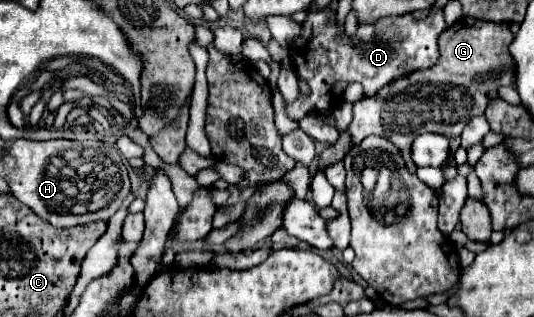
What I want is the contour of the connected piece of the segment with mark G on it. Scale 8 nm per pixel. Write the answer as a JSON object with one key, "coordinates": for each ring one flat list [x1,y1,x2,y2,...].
{"coordinates":[[460,18,440,34,440,58,434,66,398,78,396,82,378,90,374,96,362,98,354,104,354,120,352,126,346,128,352,146,370,134,384,136,400,150,406,168,412,168,410,146,418,134,434,132,448,138,460,136,472,118,484,114,488,92,514,84,514,64,510,62,506,50,510,40,512,34,506,22]]}

